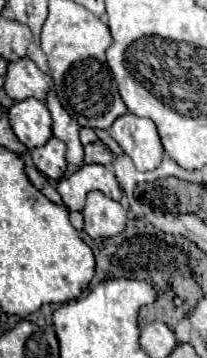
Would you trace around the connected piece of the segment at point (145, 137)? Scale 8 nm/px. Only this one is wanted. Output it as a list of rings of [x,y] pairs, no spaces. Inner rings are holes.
[[[132,112],[122,114],[108,128],[108,134],[132,158],[138,170],[154,170],[162,160],[162,144],[156,126],[150,118],[140,118]]]

